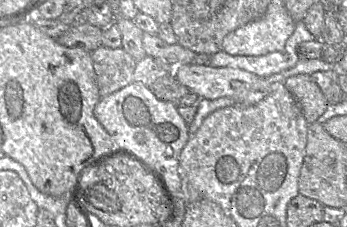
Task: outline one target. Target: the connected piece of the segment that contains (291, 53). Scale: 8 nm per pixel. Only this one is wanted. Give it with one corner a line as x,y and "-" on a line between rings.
299,21
282,50
262,56
233,56
221,50
210,56
209,66
238,68
260,77
268,77
295,66
300,60
297,55
298,45
314,39
303,21

